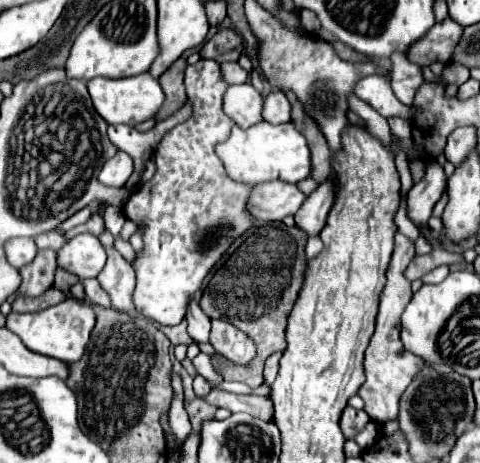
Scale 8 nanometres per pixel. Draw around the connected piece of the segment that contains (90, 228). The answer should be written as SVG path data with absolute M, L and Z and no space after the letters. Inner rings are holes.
M93 213L87 223L69 229L69 231L65 233L65 237L71 239L71 237L75 237L75 235L79 235L79 233L91 233L91 235L97 235L97 237L99 237L103 231L105 231L105 227L103 227L103 217L101 217L99 213Z

